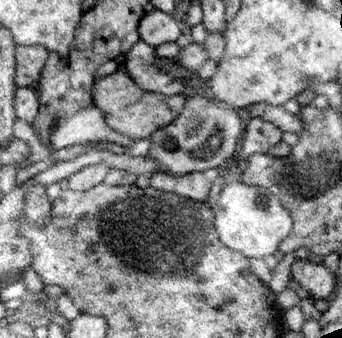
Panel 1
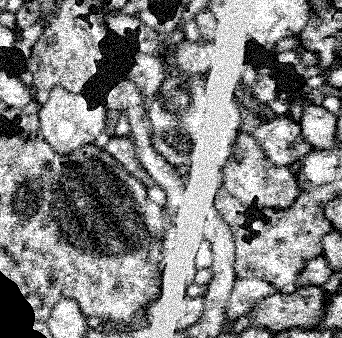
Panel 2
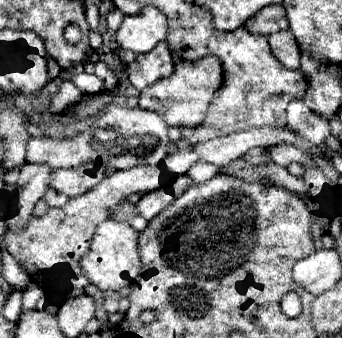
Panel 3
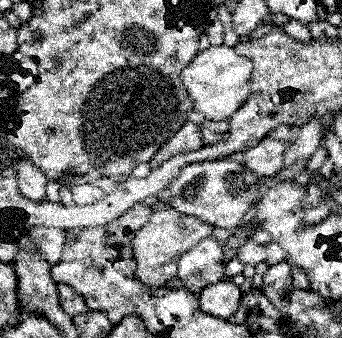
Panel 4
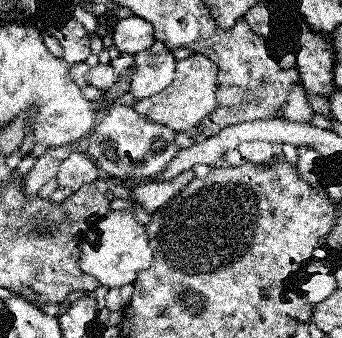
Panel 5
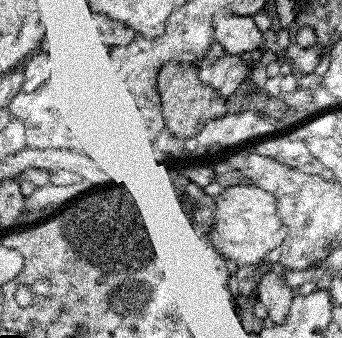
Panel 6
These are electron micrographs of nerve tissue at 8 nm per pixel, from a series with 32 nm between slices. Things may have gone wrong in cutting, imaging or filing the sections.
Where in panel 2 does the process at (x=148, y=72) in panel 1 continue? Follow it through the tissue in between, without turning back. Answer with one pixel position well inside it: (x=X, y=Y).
(x=280, y=137)

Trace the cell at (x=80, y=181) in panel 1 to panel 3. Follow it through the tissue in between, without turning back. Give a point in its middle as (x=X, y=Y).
(x=258, y=156)

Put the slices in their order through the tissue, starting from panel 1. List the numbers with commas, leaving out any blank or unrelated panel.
1, 5, 4, 2, 6, 3

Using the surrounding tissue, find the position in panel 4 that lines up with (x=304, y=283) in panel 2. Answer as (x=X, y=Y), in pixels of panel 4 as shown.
(x=60, y=289)

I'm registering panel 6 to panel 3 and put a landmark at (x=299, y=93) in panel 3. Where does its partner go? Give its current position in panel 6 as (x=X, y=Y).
(x=12, y=118)

